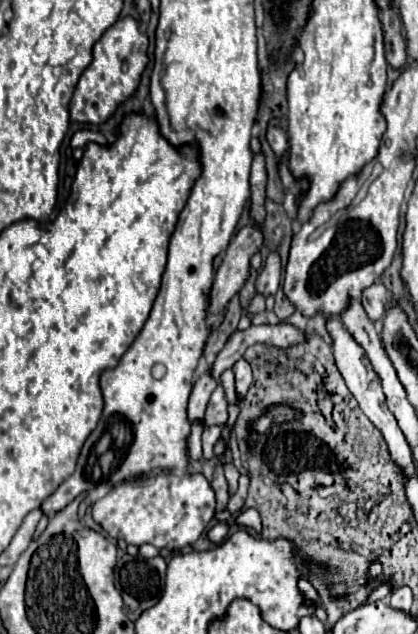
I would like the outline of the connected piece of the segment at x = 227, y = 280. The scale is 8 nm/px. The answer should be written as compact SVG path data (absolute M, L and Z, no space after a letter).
M252 223L242 227L230 241L222 265L214 275L214 285L210 291L210 313L220 311L226 303L244 287L250 275L250 257L260 251L264 243L262 227Z

